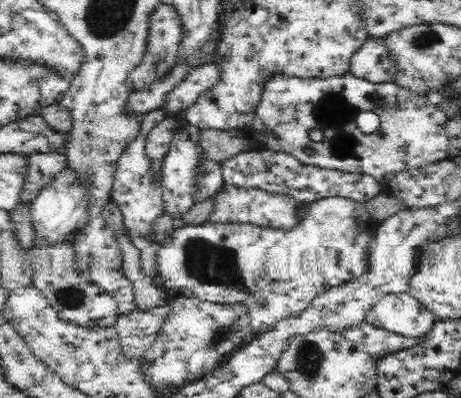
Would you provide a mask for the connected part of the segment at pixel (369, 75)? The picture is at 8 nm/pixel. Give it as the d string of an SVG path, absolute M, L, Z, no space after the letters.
M383 39L366 42L351 56L349 72L359 79L373 83L393 80L393 62L383 47Z

